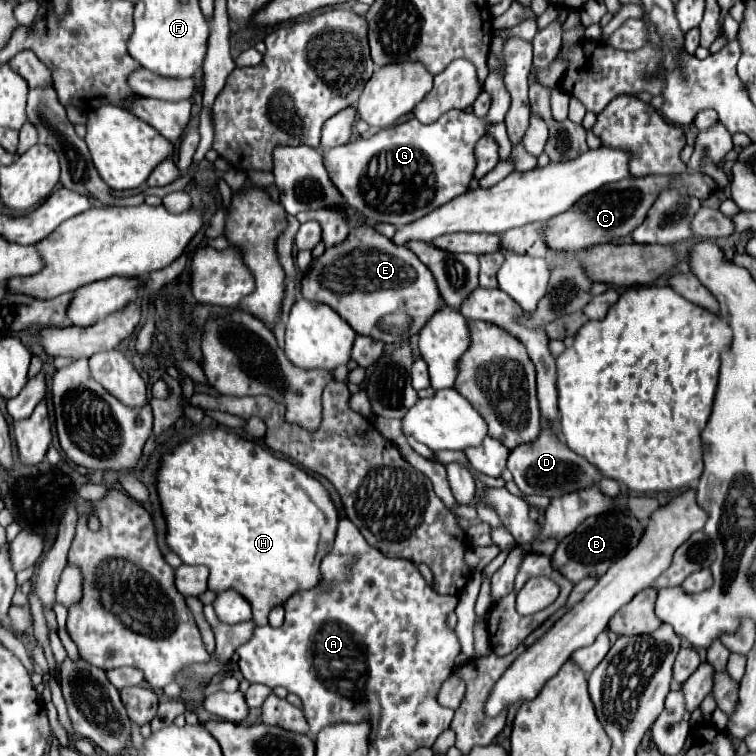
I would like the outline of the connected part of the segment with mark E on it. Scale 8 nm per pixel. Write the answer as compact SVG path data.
M351 229L349 237L341 241L341 245L333 245L333 249L325 249L325 253L311 261L309 269L301 277L301 295L313 303L325 303L333 311L337 311L359 335L369 335L375 341L383 343L403 343L411 335L419 333L419 329L429 321L429 317L443 307L437 283L429 269L421 265L421 261L411 253L405 245L395 245L385 235L375 229Z

